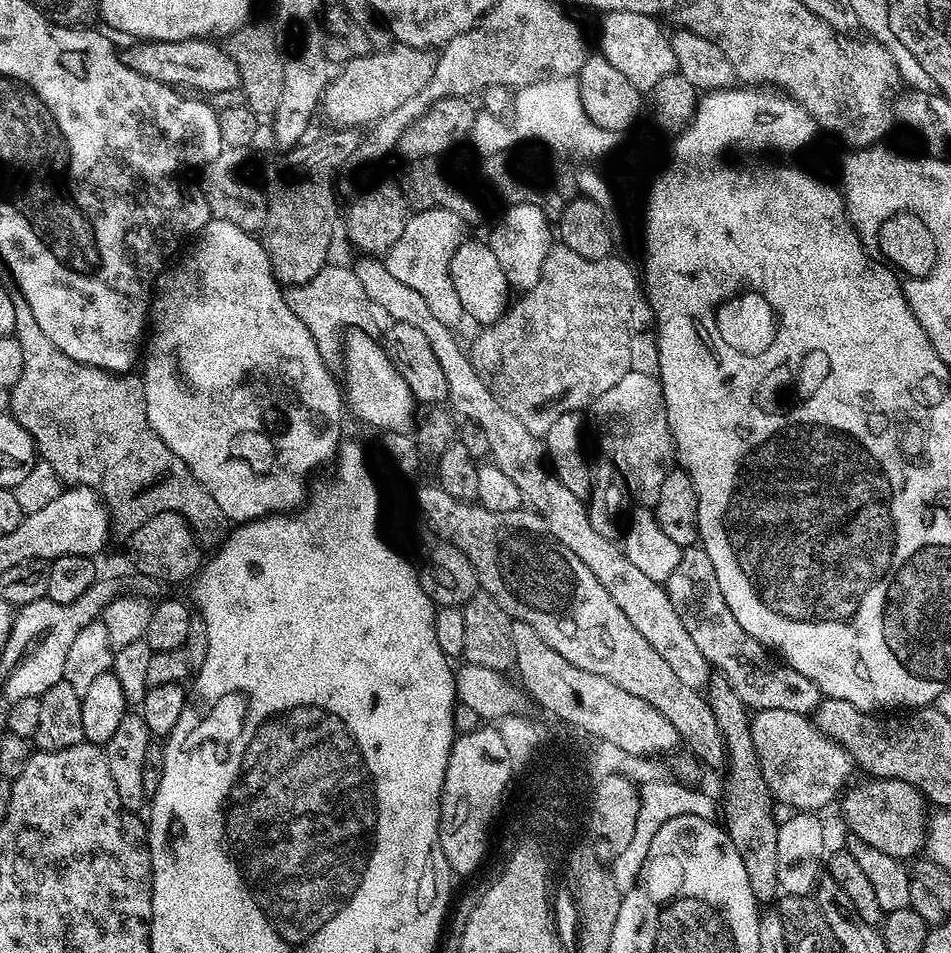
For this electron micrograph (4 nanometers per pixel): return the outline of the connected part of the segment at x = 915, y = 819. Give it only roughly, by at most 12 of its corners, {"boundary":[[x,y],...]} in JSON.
{"boundary":[[876,778],[839,801],[855,839],[897,858],[926,844],[921,789]]}

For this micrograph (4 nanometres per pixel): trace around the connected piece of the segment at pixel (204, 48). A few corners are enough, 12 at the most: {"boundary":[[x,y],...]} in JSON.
{"boundary":[[211,39],[136,42],[143,76],[200,92],[241,87],[239,66]]}

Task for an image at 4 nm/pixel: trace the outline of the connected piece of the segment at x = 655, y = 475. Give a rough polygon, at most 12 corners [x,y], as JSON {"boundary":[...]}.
{"boundary":[[638,368],[601,397],[600,440],[652,498],[674,448],[663,383]]}

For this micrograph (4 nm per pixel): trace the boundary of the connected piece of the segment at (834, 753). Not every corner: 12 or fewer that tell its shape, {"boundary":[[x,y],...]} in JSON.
{"boundary":[[802,714],[766,716],[794,736],[755,739],[775,799],[821,810],[852,755]]}

